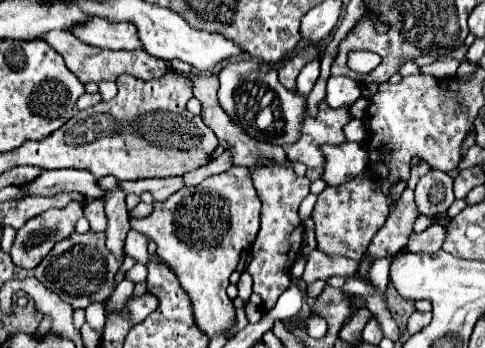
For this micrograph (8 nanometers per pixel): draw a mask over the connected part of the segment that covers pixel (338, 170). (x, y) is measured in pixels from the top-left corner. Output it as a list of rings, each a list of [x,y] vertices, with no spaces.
[[[363,143],[327,147],[323,153],[327,153],[327,165],[323,173],[327,185],[341,185],[345,181],[351,181],[353,177],[361,175],[369,163]]]

